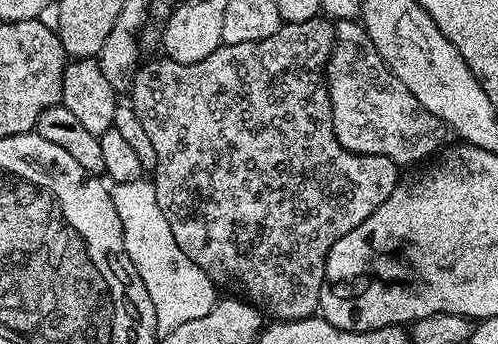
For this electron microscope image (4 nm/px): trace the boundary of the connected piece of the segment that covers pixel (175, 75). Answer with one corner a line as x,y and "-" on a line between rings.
315,17
299,23
283,23
272,37
264,37
260,41
244,41
240,45
223,43
204,61
181,63
165,57
154,59
151,63
143,62
135,70
128,88
129,102
134,108
136,117
140,117
140,125
148,132
152,141
152,149
156,153
156,165
152,172
152,182
156,189
156,201
160,201
160,209
168,221
168,229
172,229
172,237
176,237
176,245
184,249
184,253
200,269
210,274
215,281
235,279
250,296
256,300
257,306
267,316
278,321
291,319
308,319
318,311
320,289
324,281
324,265
332,245
344,237
344,233
352,233
360,221
368,221
372,213
396,189
400,178
399,164
393,163
383,155
357,155
336,141
336,133
332,125
332,109
330,94
326,88
326,62
330,59
330,50
334,47
334,23
326,17

